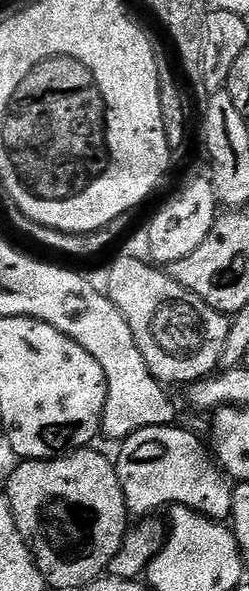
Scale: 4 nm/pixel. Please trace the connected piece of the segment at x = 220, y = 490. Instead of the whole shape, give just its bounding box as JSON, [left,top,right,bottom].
[115,426,232,521]

